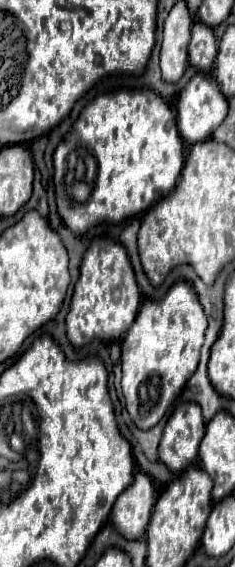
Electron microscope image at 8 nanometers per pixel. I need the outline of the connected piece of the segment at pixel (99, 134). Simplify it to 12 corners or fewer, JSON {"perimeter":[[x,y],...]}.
{"perimeter":[[157,92],[95,98],[57,146],[81,236],[171,194],[183,168]]}

